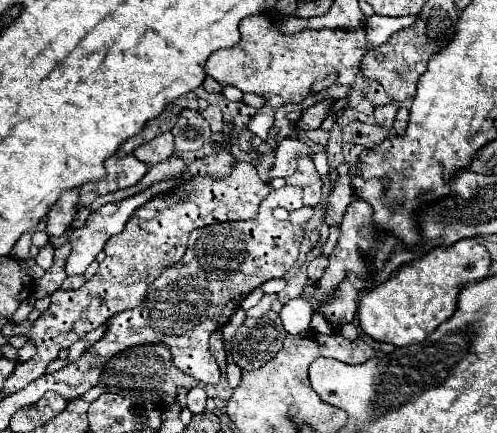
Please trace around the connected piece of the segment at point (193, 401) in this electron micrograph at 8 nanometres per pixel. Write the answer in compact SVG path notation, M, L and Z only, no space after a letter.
M193 388L189 394L187 394L187 408L193 412L193 414L199 414L205 410L205 400L207 400L207 394L201 390L201 388Z

